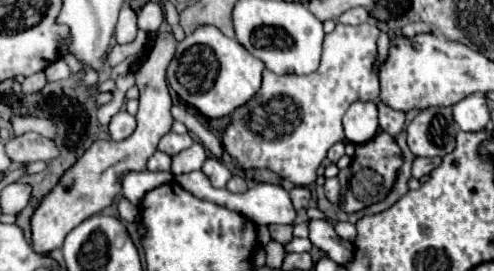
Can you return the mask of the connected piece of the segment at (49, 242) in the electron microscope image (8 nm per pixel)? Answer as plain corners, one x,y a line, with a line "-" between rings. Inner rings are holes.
171,33
157,35
145,63
135,73
137,87
141,91
139,97
139,113
137,113
137,129
125,141
95,141
85,155
59,179
57,187
39,203
33,213
31,229
33,229
33,249
39,253
49,253
63,245
67,233
71,233
81,221
91,215
101,213
115,201
115,195
121,193
121,179
131,171
145,171
149,157
157,151
159,139
171,131
171,95
165,79
165,71
175,53
175,39

